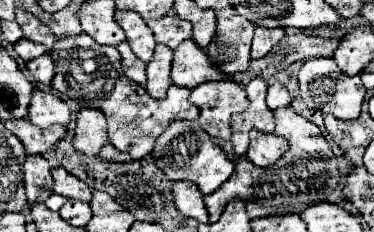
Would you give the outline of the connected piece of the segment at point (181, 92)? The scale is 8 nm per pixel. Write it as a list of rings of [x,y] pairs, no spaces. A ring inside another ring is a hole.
[[[87,34],[69,36],[57,40],[51,48],[51,58],[55,64],[55,78],[51,82],[53,90],[67,94],[85,108],[97,108],[107,118],[109,142],[121,150],[129,152],[135,160],[151,154],[157,136],[177,120],[197,120],[199,109],[189,104],[191,90],[172,84],[168,96],[163,100],[151,98],[145,88],[133,84],[127,76],[119,72],[119,52],[113,46],[101,46],[93,42]]]

